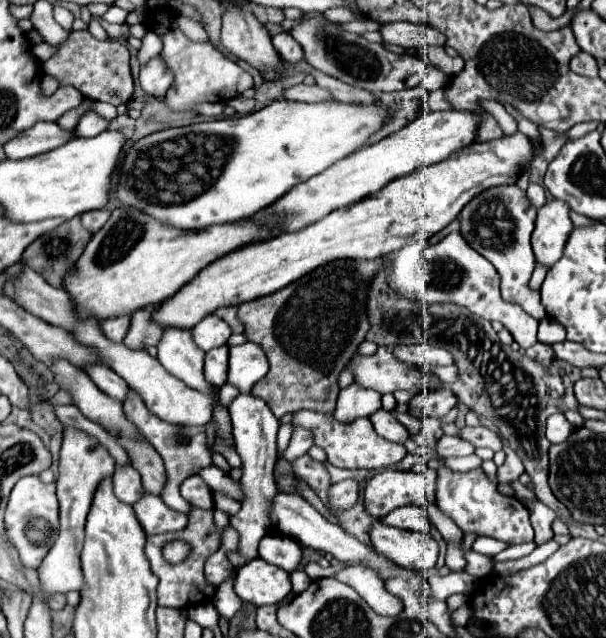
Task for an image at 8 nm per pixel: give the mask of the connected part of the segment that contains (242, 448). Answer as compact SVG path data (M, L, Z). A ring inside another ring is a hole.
M242 393L230 403L230 417L232 417L232 427L234 427L234 443L236 451L242 459L242 485L246 499L242 503L242 509L238 515L230 519L230 525L240 533L240 547L238 553L244 557L244 561L252 561L258 557L258 543L260 539L270 531L270 501L278 493L274 489L274 465L276 465L276 433L278 433L278 419L274 413L270 413L270 407L254 397L252 393Z

